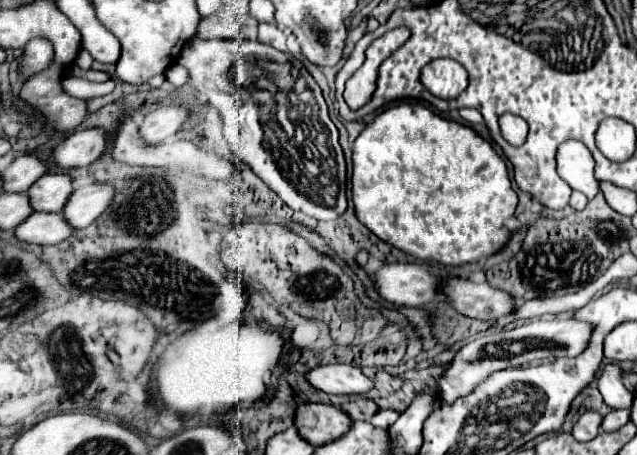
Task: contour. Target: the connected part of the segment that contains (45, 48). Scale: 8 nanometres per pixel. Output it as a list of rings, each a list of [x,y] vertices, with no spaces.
[[[32,39],[24,47],[24,61],[20,65],[20,71],[26,75],[36,75],[54,63],[54,51],[50,49],[50,43],[44,39]]]

